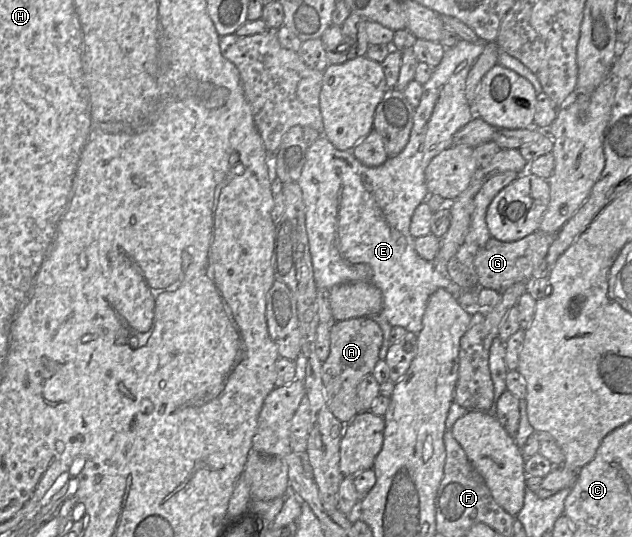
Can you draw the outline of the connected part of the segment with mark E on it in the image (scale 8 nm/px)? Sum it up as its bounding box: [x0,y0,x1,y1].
[297,40,485,334]

